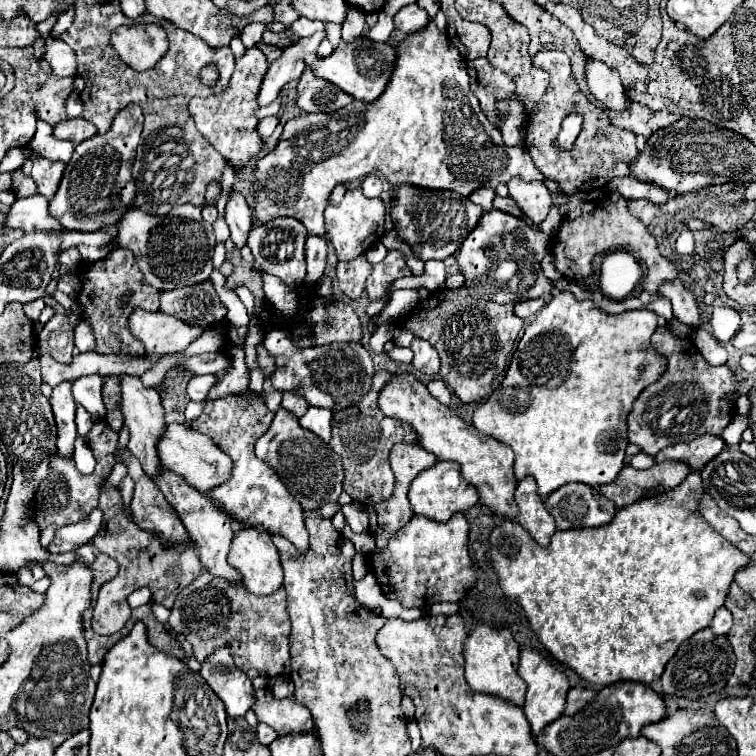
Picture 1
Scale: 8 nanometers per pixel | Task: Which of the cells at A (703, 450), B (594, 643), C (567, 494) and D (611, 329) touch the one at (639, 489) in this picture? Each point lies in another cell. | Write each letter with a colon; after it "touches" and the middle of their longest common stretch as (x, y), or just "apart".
A: touches (677, 461)
B: touches (635, 501)
C: touches (607, 497)
D: touches (615, 478)

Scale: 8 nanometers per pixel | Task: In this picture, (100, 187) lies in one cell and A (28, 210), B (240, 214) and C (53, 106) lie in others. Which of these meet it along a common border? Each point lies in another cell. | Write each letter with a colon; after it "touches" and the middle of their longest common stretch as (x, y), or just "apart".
A: touches (57, 220)
B: apart
C: apart

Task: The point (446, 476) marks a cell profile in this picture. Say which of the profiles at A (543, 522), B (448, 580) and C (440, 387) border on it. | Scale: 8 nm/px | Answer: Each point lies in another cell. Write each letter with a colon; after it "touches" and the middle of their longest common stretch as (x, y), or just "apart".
A: apart
B: touches (435, 519)
C: apart

